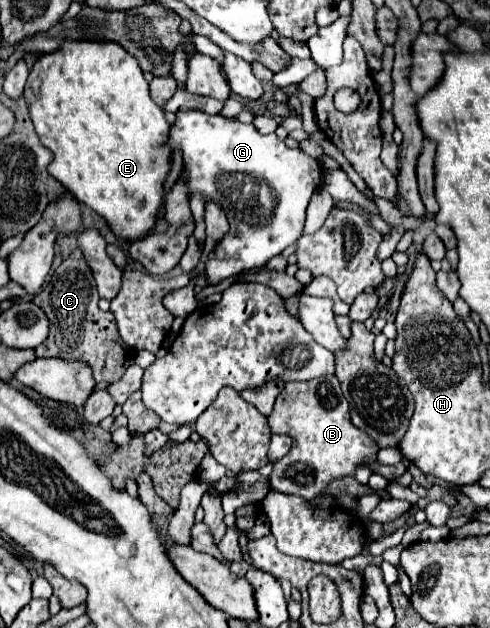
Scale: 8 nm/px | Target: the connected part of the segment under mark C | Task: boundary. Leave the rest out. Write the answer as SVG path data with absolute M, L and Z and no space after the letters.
M75 249L51 275L51 281L33 297L33 303L43 309L49 319L49 337L35 347L37 357L59 357L65 361L83 361L91 367L93 379L97 383L107 381L115 383L127 371L127 355L129 365L135 363L133 351L127 353L123 345L113 313L105 313L97 307L99 295L91 275L91 269L83 261L79 249Z

